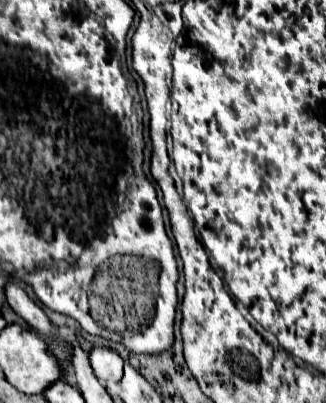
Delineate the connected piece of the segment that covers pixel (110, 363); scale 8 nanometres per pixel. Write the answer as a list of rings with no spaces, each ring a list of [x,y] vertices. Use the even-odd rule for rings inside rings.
[[[92,348],[90,352],[90,366],[94,370],[94,376],[98,380],[104,382],[120,382],[122,378],[122,368],[124,368],[124,360],[108,348]]]

